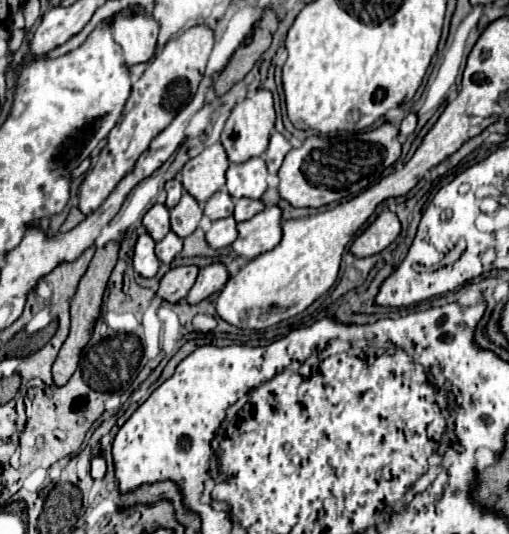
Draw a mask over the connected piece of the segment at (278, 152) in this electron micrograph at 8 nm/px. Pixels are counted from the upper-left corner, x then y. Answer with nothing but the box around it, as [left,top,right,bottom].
[264,131,292,175]

